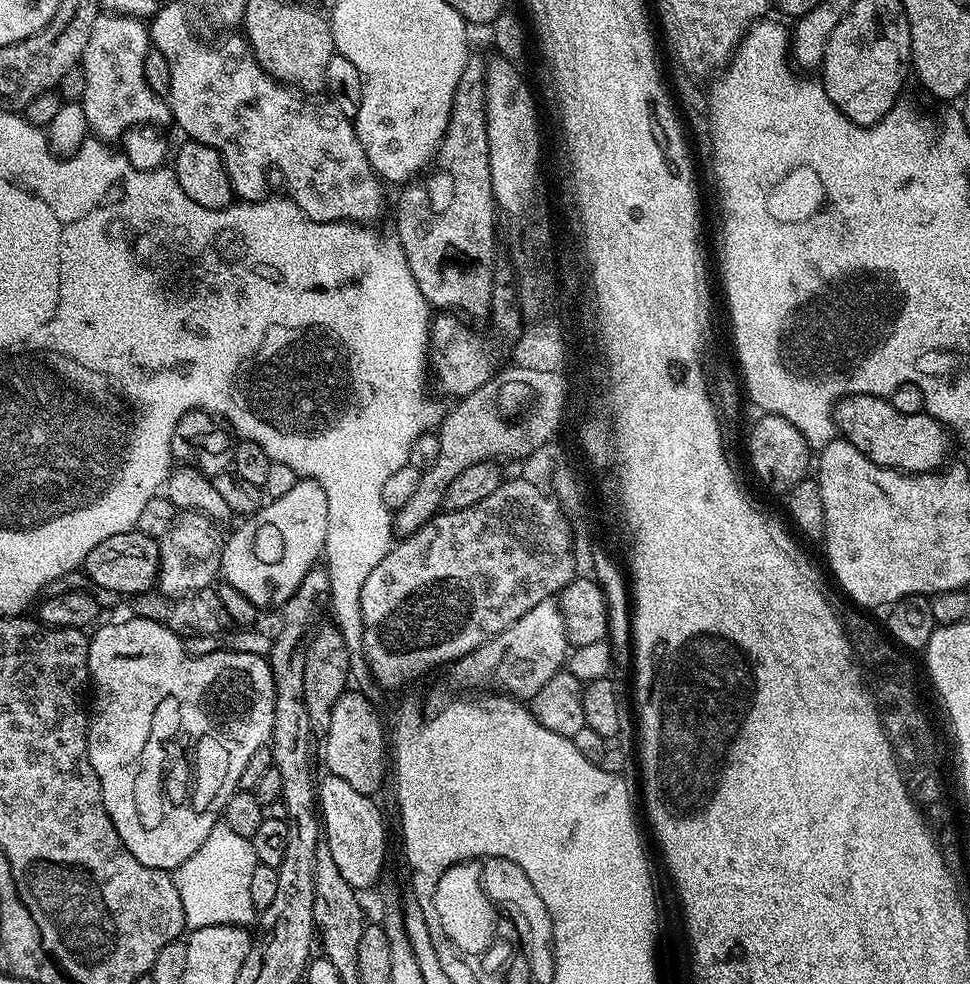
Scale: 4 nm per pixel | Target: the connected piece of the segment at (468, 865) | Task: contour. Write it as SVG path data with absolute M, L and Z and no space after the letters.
M468 860L448 867L438 880L435 896L431 903L435 906L435 917L439 927L446 930L453 945L474 956L480 956L495 945L498 935L498 908L491 905L481 891L481 866L478 860Z

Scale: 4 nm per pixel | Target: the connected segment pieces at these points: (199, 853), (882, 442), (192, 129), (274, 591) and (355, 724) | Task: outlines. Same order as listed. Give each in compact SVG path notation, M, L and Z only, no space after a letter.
M223 826L213 828L206 842L202 842L202 846L198 846L198 850L194 850L194 854L190 854L190 858L186 858L186 862L182 862L174 872L178 894L182 898L185 925L189 929L223 924L251 925L254 920L254 909L250 902L250 877L254 875L255 865L256 855L249 837L234 834L234 830Z
M846 396L834 408L834 419L839 435L849 440L870 462L883 468L897 468L900 472L934 472L949 463L948 436L950 432L945 425L927 411L918 414L898 414L891 399L883 396Z
M176 2L168 3L165 8L158 10L155 16L151 17L150 44L151 47L157 48L162 54L166 54L166 62L170 62L170 90L168 91L166 99L168 101L168 107L172 109L172 120L174 124L177 124L185 132L183 135L187 139L197 140L206 146L210 146L214 150L218 150L218 154L224 163L226 174L230 178L230 186L232 187L233 193L241 201L255 202L269 198L283 198L295 202L302 209L304 215L311 218L314 222L338 222L339 220L347 220L365 226L372 226L377 223L375 220L384 212L384 192L380 189L382 187L382 181L366 158L366 150L358 138L355 123L348 120L346 114L342 114L342 110L338 110L338 106L334 106L331 100L327 98L309 98L307 95L293 90L289 85L280 83L273 76L266 75L262 70L262 66L254 58L252 48L248 45L243 35L224 34L221 40L216 40L213 44L203 44L196 37L195 30L192 29L192 20L188 17L187 10L182 5L176 4Z
M297 479L296 484L282 498L268 500L263 506L256 509L243 521L244 524L232 537L225 539L222 544L221 566L219 575L223 583L234 586L258 610L283 608L290 594L298 590L298 582L306 576L310 569L317 567L318 561L324 556L324 543L326 542L326 490L318 486L316 480Z
M345 690L330 710L330 726L322 736L324 764L331 775L343 778L358 794L375 797L384 775L390 772L390 740L375 706L362 693L352 691Z

